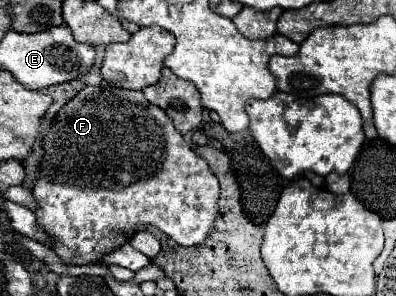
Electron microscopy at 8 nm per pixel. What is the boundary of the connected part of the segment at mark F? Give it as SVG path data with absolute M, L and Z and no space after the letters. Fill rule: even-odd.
M86 86L80 94L76 94L58 114L52 130L48 132L46 140L44 140L44 160L42 160L42 174L38 178L38 184L34 186L34 198L38 200L40 208L34 210L38 216L40 226L52 236L52 244L48 244L52 250L56 250L56 254L70 264L92 264L92 262L100 262L104 254L112 252L114 248L120 248L122 244L126 244L132 234L134 234L134 226L154 226L160 232L164 232L166 236L170 236L172 240L176 240L180 246L194 246L200 244L202 240L206 240L206 236L210 234L210 228L214 228L214 216L218 214L216 208L216 200L220 196L220 186L216 176L212 174L212 170L208 168L208 162L202 160L200 156L194 154L192 146L188 146L182 138L180 132L176 132L172 120L166 116L166 112L162 112L162 108L150 104L142 92L136 90L122 90L122 88L114 88L114 86Z

